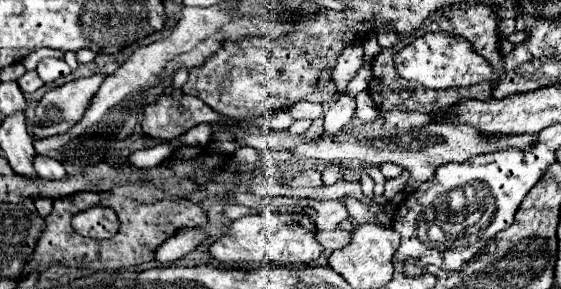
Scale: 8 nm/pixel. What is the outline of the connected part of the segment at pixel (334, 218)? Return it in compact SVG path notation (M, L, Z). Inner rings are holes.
M276 197L276 207L281 206L310 206L316 210L316 226L318 230L334 230L338 228L338 224L348 218L348 210L346 210L346 204L342 200L328 200L328 202L318 202L318 200L309 198L288 198L288 197Z

